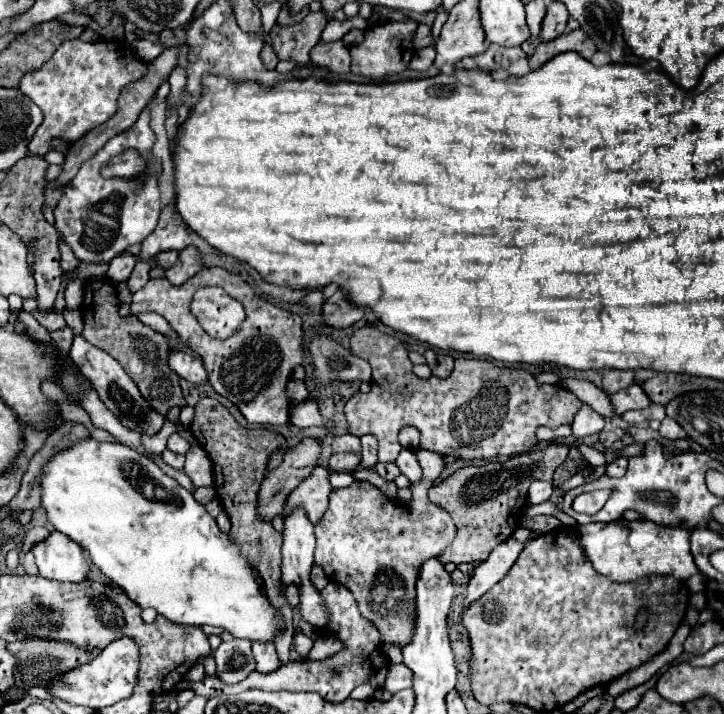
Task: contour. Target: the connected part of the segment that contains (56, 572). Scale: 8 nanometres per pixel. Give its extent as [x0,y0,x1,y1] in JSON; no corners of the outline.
[32,532,88,582]

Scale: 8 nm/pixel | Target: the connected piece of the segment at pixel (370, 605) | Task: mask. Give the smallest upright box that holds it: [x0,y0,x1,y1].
[314,482,456,648]

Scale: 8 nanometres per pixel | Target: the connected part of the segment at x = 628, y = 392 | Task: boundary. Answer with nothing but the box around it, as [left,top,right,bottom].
[610,384,650,416]

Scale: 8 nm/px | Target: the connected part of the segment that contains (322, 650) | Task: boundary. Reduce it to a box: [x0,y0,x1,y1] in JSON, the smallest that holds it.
[309,636,344,660]

